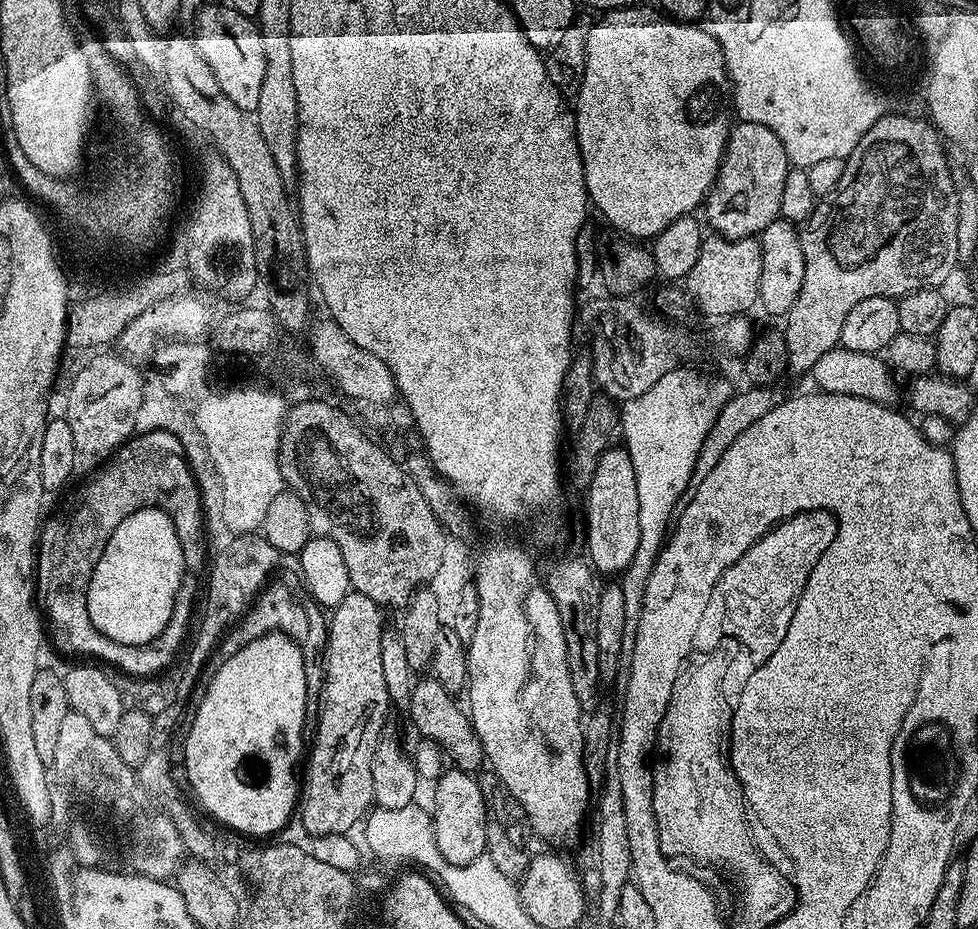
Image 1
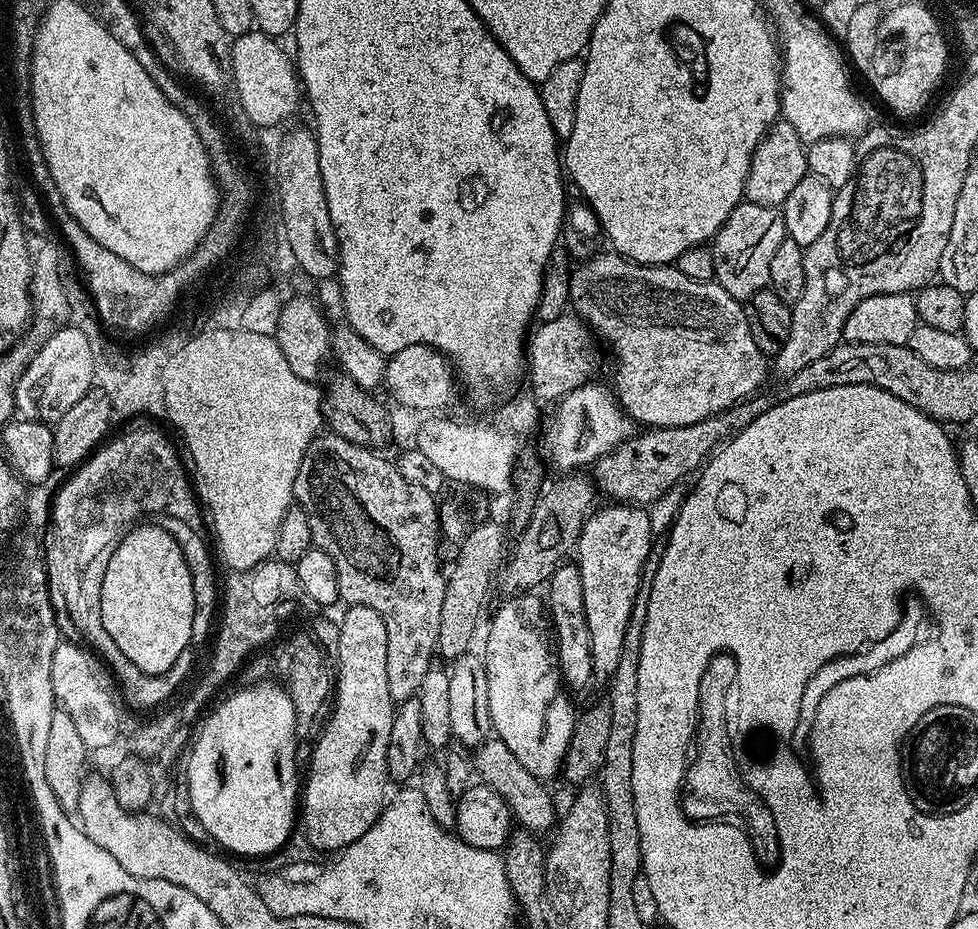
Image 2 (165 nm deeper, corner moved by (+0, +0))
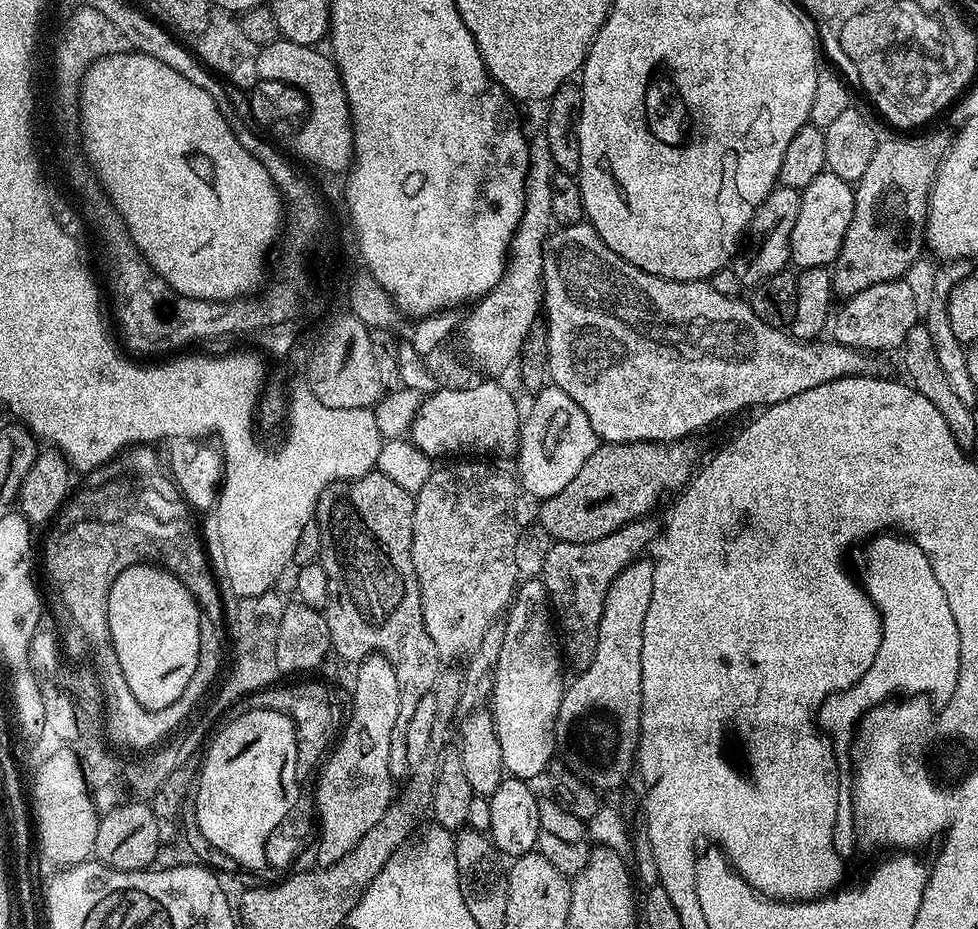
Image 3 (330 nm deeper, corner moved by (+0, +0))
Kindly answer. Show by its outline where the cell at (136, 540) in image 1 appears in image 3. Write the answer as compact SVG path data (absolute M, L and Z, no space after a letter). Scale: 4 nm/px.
M151 562L135 564L110 586L108 625L112 645L122 666L122 678L130 686L130 694L143 708L152 712L174 702L193 677L198 662L199 618L202 608L194 592L174 572Z

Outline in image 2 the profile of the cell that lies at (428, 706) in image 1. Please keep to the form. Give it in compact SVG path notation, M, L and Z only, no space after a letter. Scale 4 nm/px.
M489 738L475 749L474 755L471 757L470 763L475 775L478 777L479 783L484 784L488 788L493 788L498 794L502 794L502 798L507 802L508 809L511 810L515 823L519 825L519 827L521 824L528 832L550 831L549 833L551 833L553 831L554 825L558 820L558 812L556 816L556 804L552 801L551 794L548 793L547 788L543 785L545 783L539 777L530 774L530 772L518 762L518 758L514 758L514 754L510 754L510 746L506 746L499 738Z

